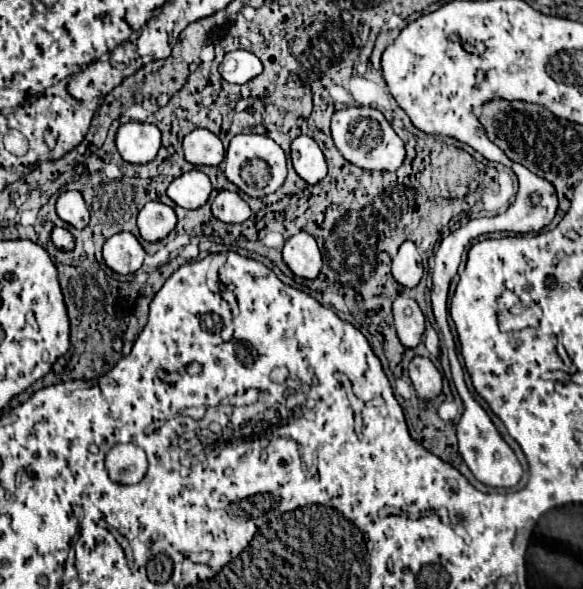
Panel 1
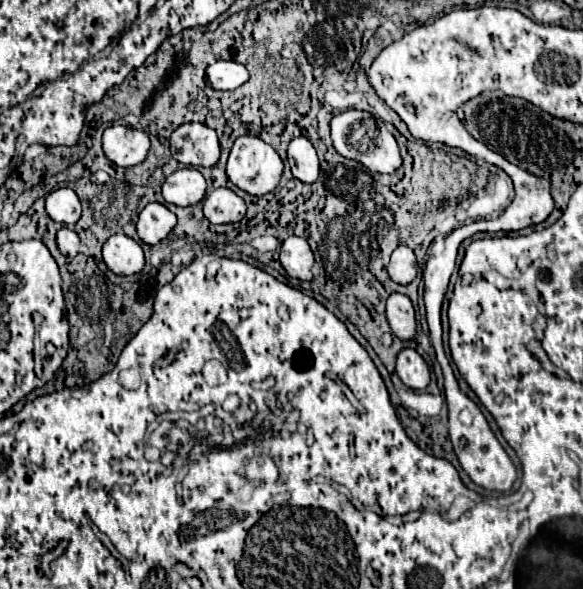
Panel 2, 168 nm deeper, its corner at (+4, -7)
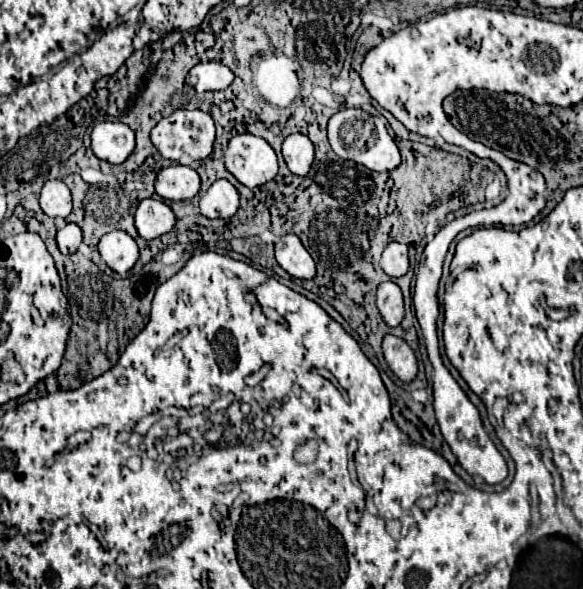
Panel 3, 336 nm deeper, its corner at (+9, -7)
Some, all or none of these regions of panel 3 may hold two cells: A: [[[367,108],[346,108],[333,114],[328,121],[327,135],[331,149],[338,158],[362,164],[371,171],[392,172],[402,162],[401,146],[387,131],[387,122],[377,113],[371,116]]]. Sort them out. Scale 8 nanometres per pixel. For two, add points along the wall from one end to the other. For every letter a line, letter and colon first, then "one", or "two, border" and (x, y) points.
A: one

